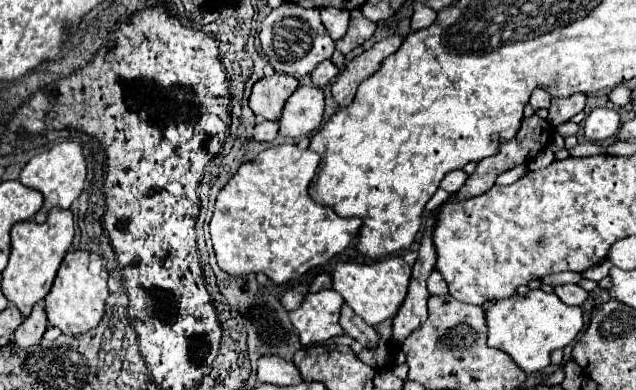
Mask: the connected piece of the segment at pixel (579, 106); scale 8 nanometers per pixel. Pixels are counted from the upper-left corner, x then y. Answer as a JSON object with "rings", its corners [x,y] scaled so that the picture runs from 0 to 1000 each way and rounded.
{"rings":[[[898,244],[898,254],[869,254],[863,274],[863,315],[869,326],[898,310],[920,274],[920,244]]]}

